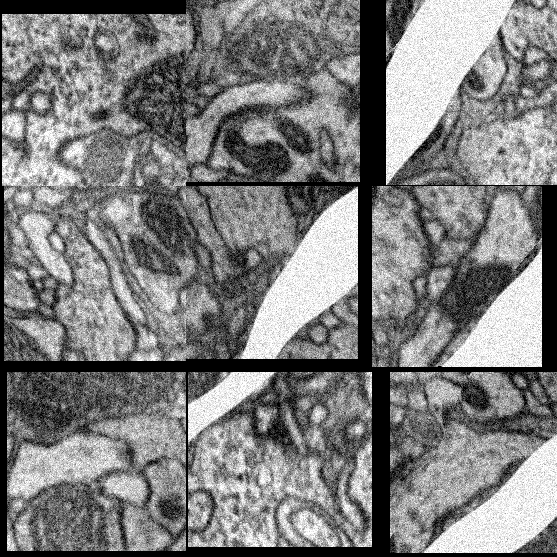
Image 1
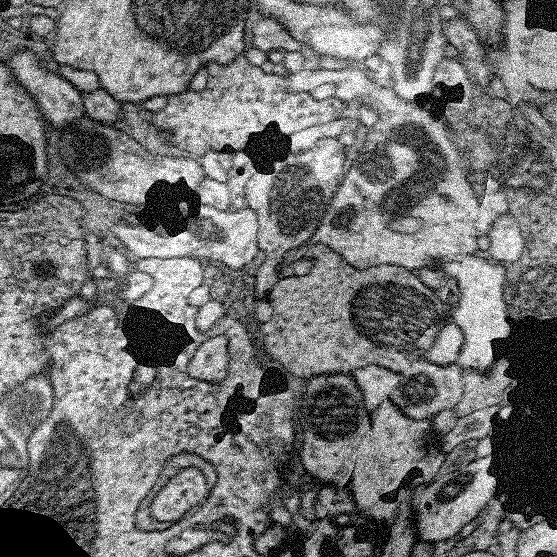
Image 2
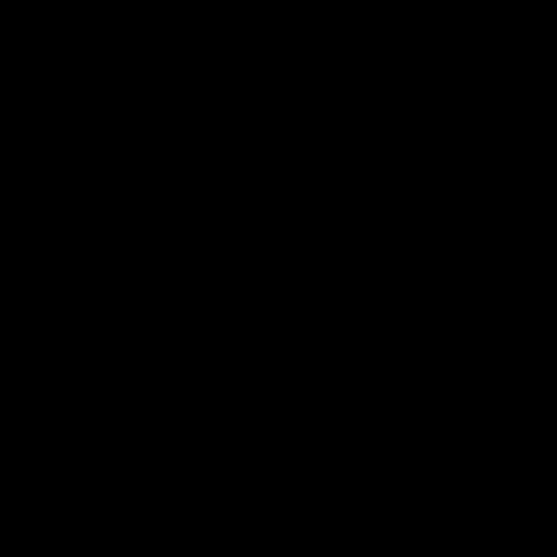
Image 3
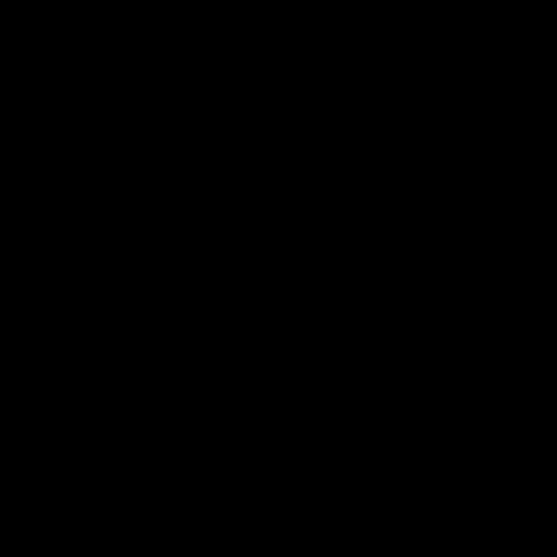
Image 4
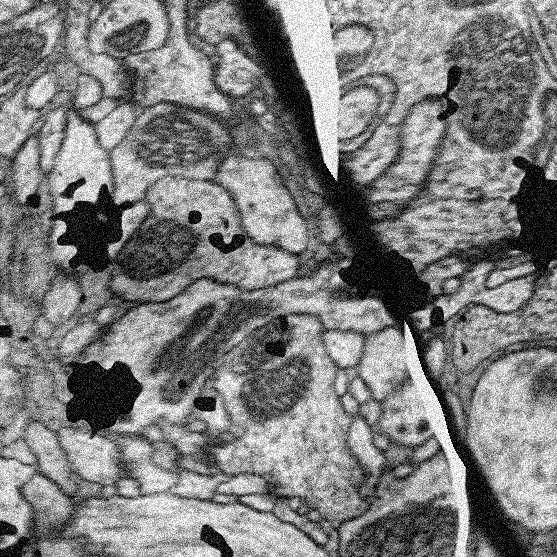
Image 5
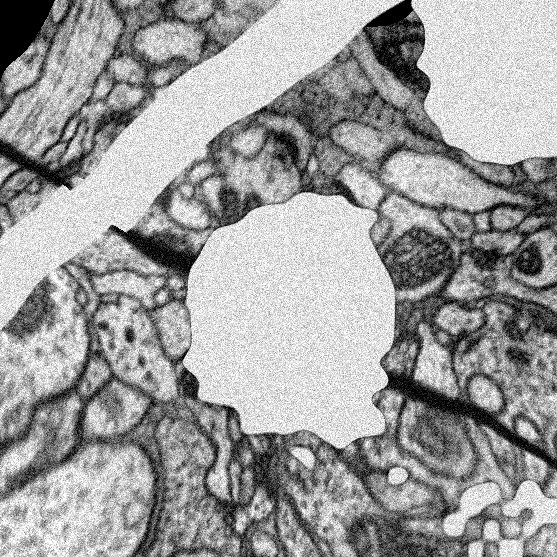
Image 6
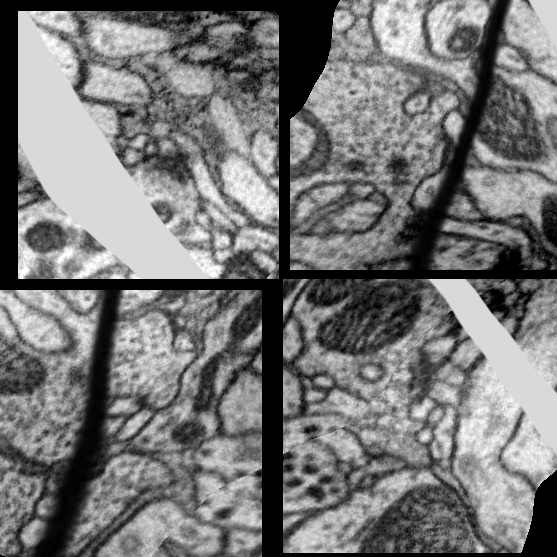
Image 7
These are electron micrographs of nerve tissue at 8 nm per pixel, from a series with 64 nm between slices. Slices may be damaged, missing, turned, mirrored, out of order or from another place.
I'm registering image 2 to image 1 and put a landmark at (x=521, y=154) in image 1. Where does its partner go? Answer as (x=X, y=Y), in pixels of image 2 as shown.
(x=42, y=249)

